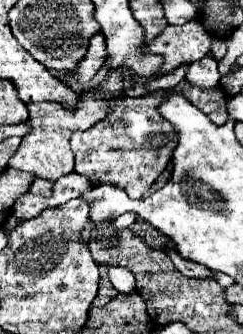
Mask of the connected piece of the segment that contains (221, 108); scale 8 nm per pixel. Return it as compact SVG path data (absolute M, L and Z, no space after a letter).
M183 83L185 87L179 89L185 93L185 97L189 101L193 101L193 105L197 105L203 113L219 113L221 119L219 123L225 123L227 121L227 111L225 111L225 105L223 105L223 97L225 97L225 91L221 87L213 89L213 91L201 91L201 89L195 89L191 87L189 83Z

